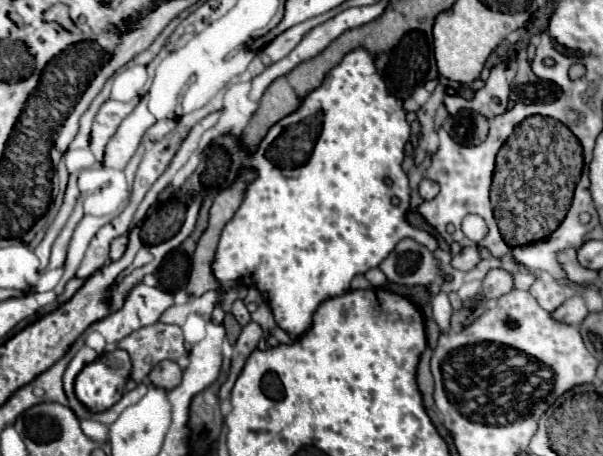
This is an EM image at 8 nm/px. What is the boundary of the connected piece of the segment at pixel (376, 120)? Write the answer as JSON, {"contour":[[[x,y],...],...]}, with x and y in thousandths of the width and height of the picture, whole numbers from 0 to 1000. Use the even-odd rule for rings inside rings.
{"contour":[[[607,107],[577,116],[567,138],[537,169],[534,186],[501,221],[494,243],[444,287],[421,340],[395,327],[391,371],[418,366],[428,375],[428,388],[411,406],[405,445],[371,498],[362,533],[355,603],[368,621],[368,634],[398,621],[425,625],[444,651],[458,708],[488,739],[498,739],[514,717],[517,691],[537,656],[574,643],[584,607],[627,586],[663,524],[680,520],[706,537],[706,546],[723,550],[723,524],[706,507],[687,502],[670,480],[680,410],[663,362],[677,300],[680,274],[667,221],[643,204],[640,182],[624,160],[617,121]],[[481,357],[501,362],[484,366]],[[640,388],[650,393],[650,406],[637,401]],[[650,432],[667,436],[660,454],[650,450]]]}

